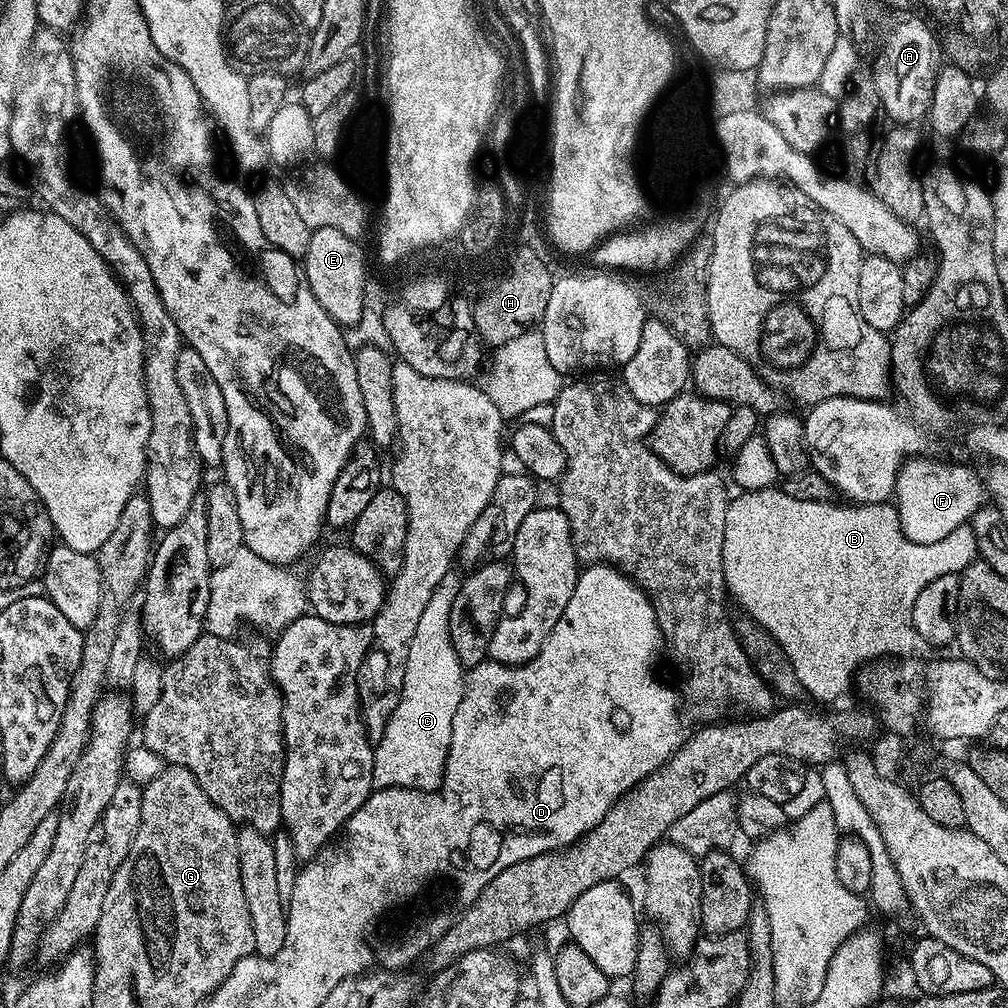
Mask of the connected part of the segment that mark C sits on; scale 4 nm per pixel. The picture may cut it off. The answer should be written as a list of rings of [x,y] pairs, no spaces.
[[[450,571],[438,582],[438,590],[434,590],[418,622],[418,630],[414,630],[400,700],[372,754],[372,783],[377,789],[416,788],[422,792],[422,786],[418,785],[424,782],[443,785],[446,779],[444,768],[448,765],[452,723],[466,687],[466,669],[450,638],[450,610],[461,582],[461,577],[456,575],[455,571]]]

